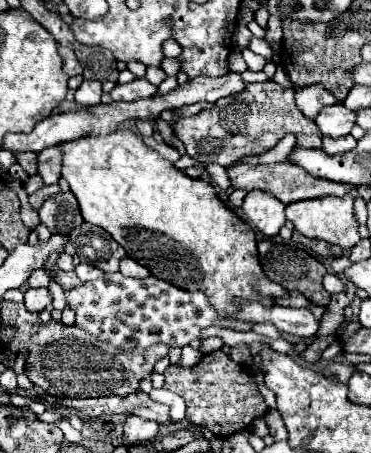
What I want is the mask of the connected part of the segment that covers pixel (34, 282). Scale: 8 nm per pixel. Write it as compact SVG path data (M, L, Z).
M34 270L30 274L30 278L26 280L22 290L26 290L26 288L42 288L42 286L48 286L48 282L50 282L50 278L44 274L44 270Z

